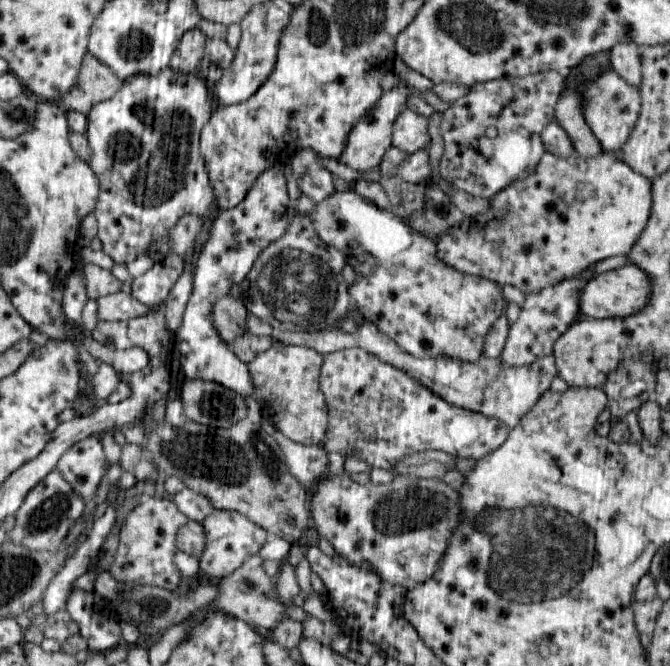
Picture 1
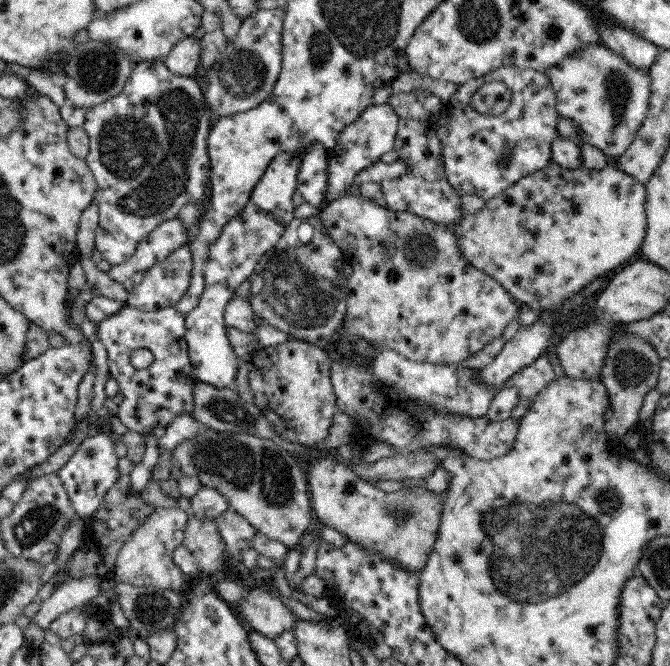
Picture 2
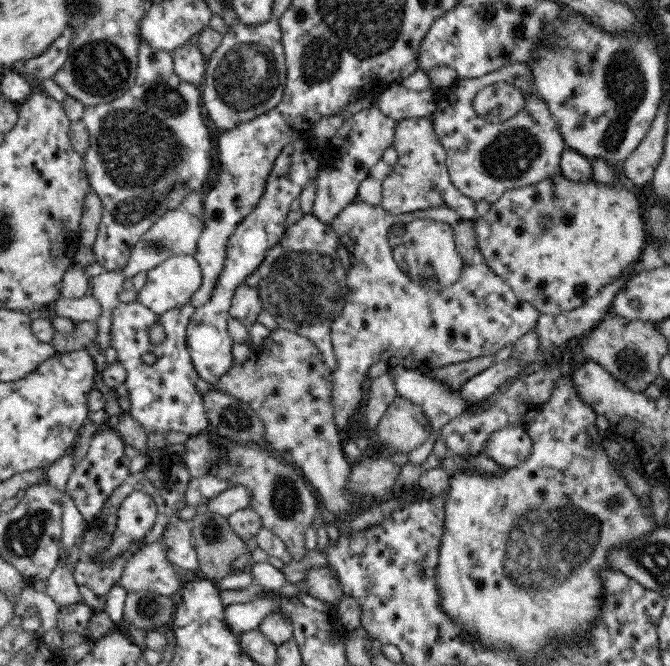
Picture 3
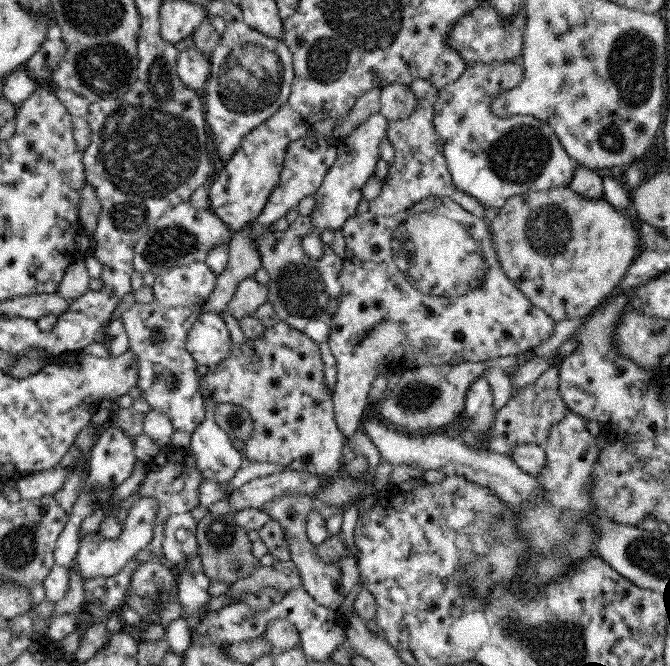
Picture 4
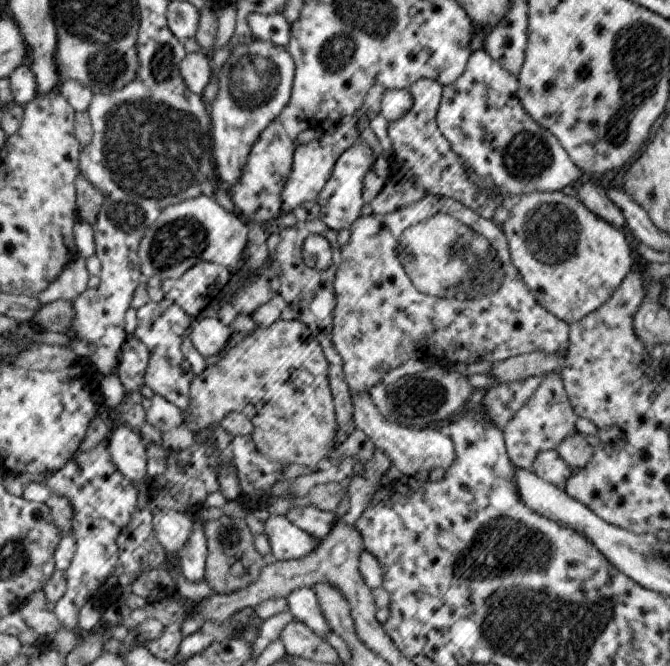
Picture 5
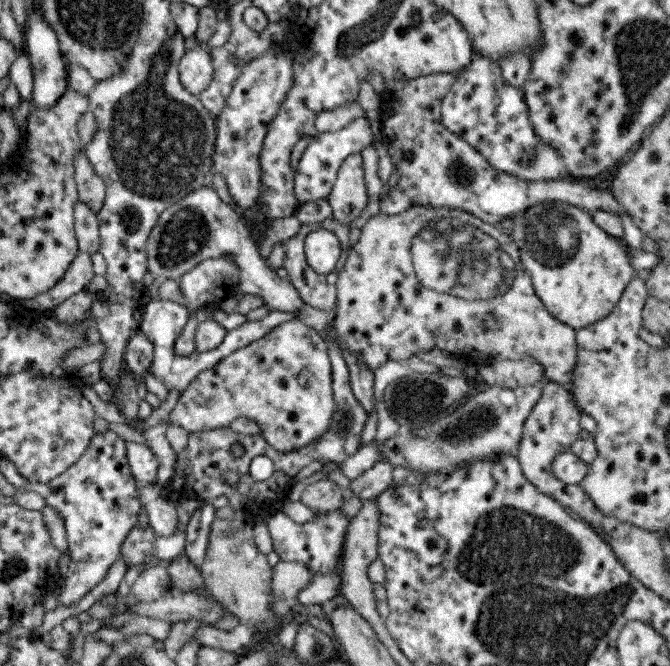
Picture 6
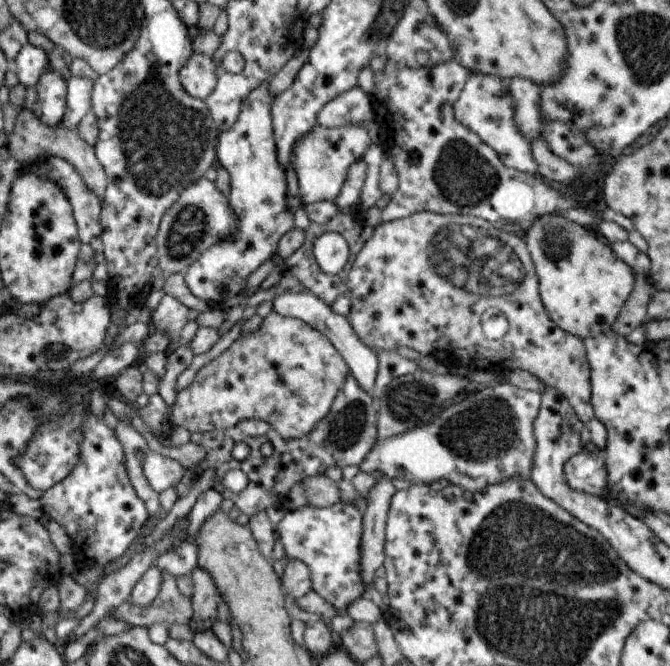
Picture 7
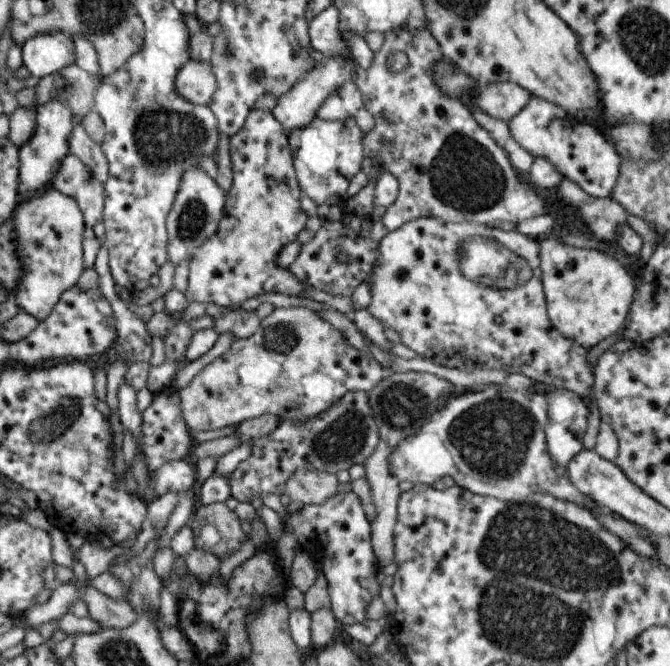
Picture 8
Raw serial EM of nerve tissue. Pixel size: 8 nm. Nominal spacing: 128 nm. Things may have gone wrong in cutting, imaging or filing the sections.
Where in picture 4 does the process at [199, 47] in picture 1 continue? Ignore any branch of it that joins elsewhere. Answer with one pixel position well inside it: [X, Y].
[194, 68]

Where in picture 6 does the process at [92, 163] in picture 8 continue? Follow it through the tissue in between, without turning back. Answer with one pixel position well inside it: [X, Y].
[92, 190]

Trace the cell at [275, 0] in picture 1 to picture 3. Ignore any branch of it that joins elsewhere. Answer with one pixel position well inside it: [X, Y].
[247, 77]

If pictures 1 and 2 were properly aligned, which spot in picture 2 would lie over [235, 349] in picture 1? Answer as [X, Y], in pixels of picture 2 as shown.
[235, 349]

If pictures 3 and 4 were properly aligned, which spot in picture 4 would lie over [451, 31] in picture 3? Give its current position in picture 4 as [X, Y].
[451, 31]

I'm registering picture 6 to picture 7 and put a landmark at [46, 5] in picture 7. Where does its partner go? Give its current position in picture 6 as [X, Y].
[46, 5]

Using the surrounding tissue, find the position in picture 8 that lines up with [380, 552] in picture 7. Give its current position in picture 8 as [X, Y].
[380, 552]

